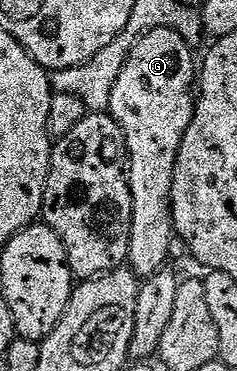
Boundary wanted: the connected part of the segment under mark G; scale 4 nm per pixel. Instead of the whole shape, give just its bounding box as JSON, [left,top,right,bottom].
[108,28,199,280]

